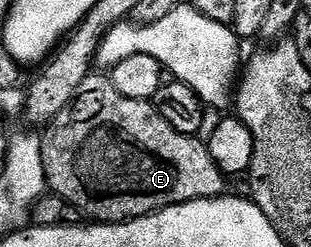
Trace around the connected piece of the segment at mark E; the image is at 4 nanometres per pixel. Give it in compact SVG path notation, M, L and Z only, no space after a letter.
M90 75L86 79L86 83L82 83L82 87L78 91L76 98L52 120L51 125L43 130L42 163L46 167L48 188L55 196L66 199L69 205L78 207L81 214L88 216L89 213L92 216L89 218L96 223L133 221L136 217L145 217L151 213L156 213L158 210L164 209L167 205L181 205L187 201L225 196L226 189L224 189L224 181L226 181L226 175L210 155L207 144L203 140L199 141L201 139L199 136L183 133L172 127L166 121L163 114L156 109L155 104L151 100L130 99L126 95L122 95L122 91L118 91L118 87L114 87L111 76L96 76Z

